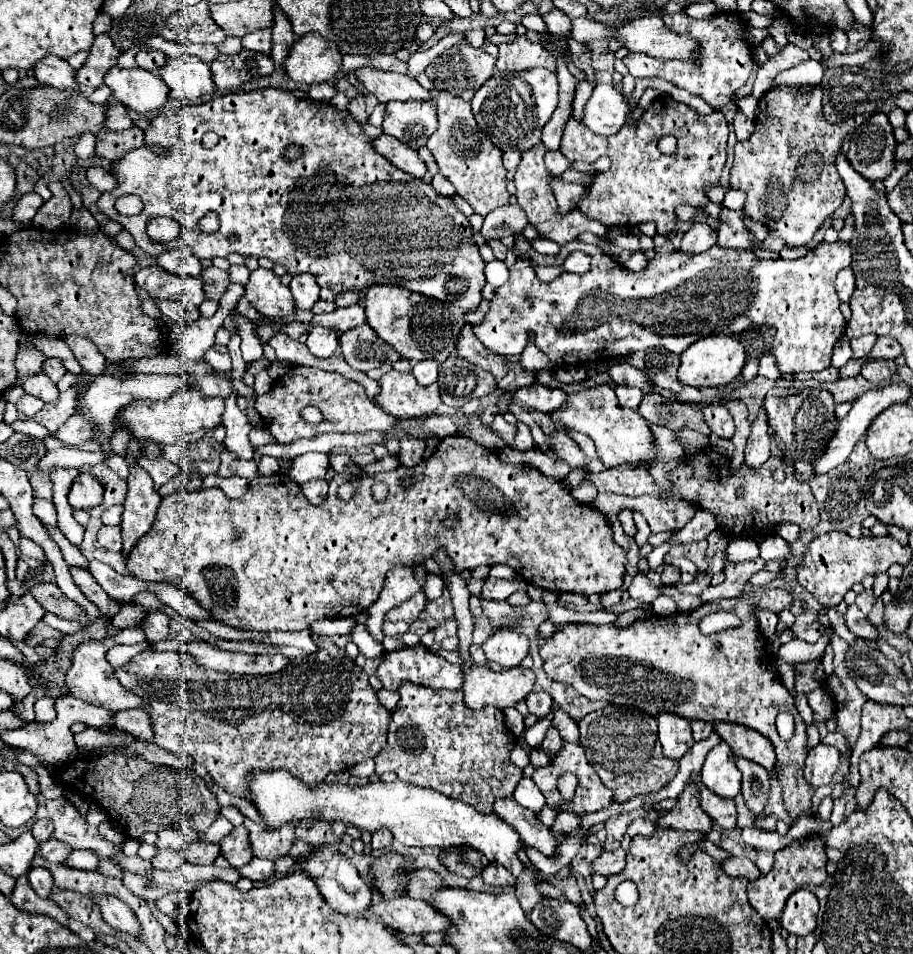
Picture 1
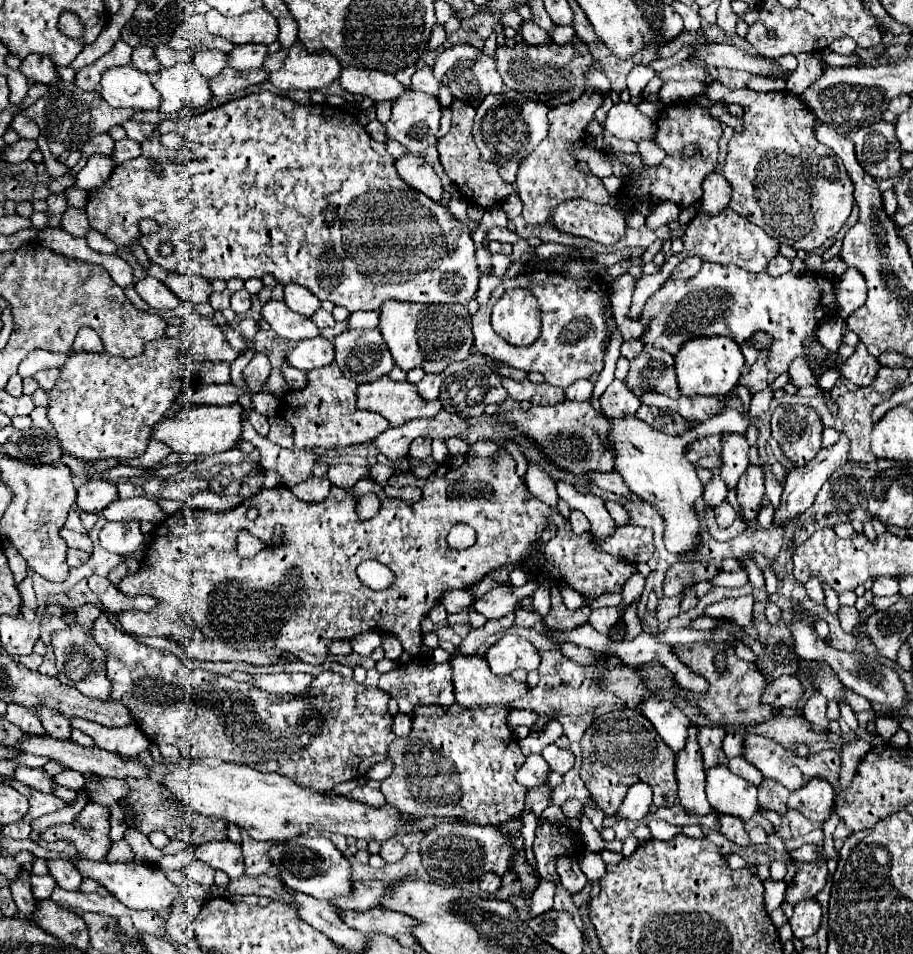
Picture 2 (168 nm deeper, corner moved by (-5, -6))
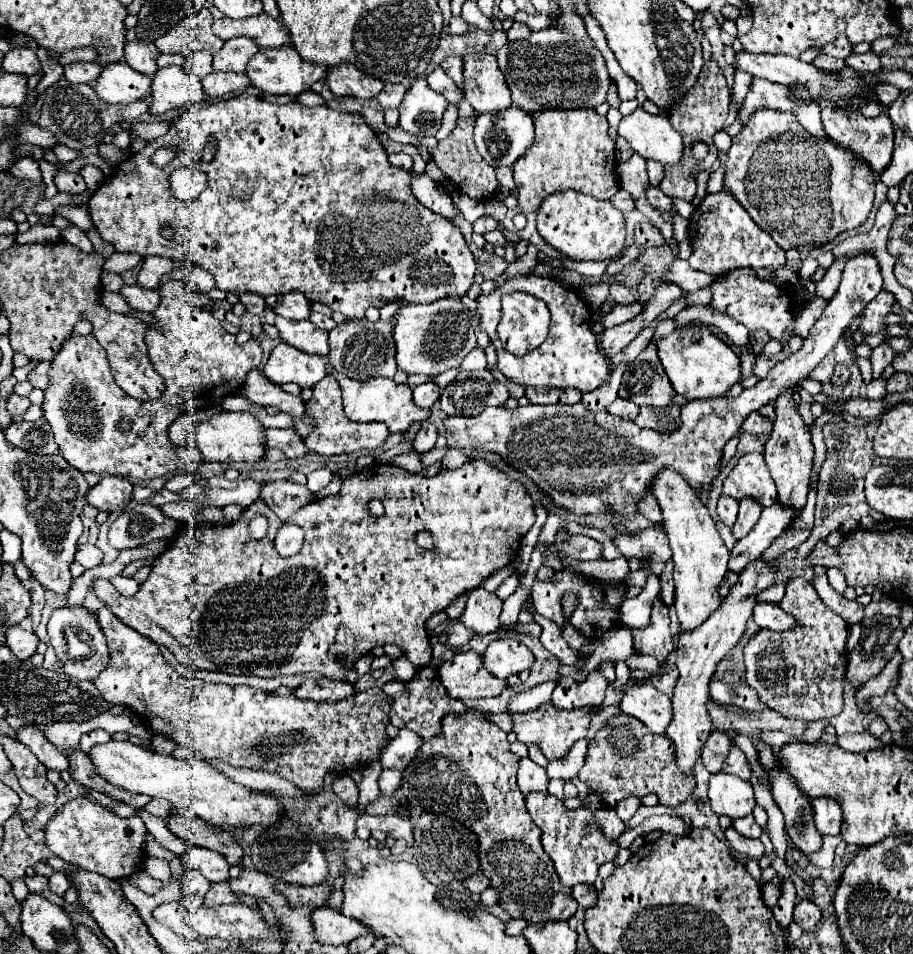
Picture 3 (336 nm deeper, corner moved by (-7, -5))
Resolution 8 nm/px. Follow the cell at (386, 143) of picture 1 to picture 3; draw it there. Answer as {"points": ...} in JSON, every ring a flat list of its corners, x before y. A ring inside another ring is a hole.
{"points":[[426,173,424,175,414,175,414,179,412,179,412,193,432,213,438,213,444,219,454,221,456,209,452,205,450,195,446,193,446,189,442,185,432,181]]}

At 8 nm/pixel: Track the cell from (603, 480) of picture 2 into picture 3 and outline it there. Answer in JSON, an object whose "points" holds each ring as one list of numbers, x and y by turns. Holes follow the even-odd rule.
{"points":[[652,495,640,499,638,511,640,511,646,519,650,519,652,523,658,523,658,525,660,525,660,519,662,519,662,515,660,515,660,505,656,505,656,499,654,499]]}

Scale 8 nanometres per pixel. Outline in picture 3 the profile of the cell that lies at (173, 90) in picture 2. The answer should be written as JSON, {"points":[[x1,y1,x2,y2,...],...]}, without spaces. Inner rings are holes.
{"points":[[172,65,156,71,152,79,152,115,162,115,186,103,202,103,202,99,202,83,194,75,188,75,182,65]]}

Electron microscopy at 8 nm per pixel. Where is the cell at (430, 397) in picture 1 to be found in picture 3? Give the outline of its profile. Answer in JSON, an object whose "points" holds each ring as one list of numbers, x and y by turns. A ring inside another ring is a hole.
{"points":[[328,369,328,375,332,375,340,389,342,389,342,401,344,401,344,415,350,421,356,423,386,423,390,433,404,433,414,421,424,421,430,415,430,409,420,409,412,401,412,389,408,385,396,385,388,377,376,377,370,381,352,381,332,369]]}

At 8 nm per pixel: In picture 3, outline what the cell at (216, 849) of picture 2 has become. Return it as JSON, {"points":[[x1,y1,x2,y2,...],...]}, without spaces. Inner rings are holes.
{"points":[[188,847,188,851,182,855,182,867,190,869,190,871,200,871,210,883,220,883,220,881,228,881,228,861,216,853,216,851,208,851,202,847]]}

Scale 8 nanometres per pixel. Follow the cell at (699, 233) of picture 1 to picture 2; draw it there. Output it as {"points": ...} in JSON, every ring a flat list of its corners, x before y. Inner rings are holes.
{"points":[[688,256,674,268,672,278,690,278,700,270,700,266,702,266,702,260,698,260,698,256]]}

